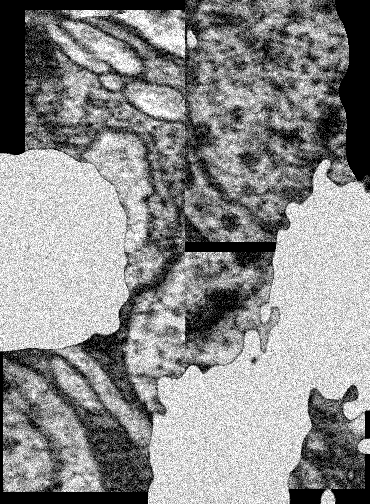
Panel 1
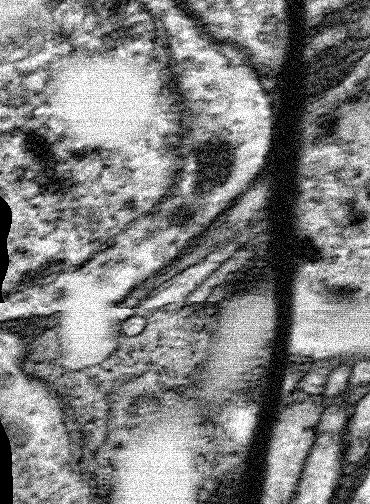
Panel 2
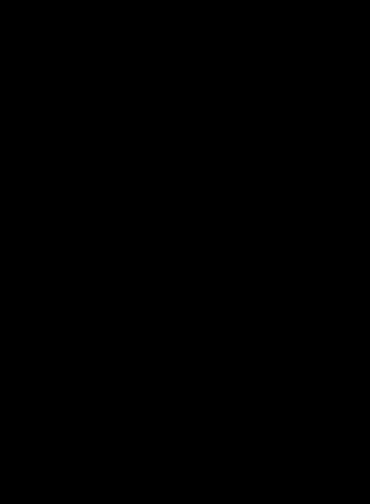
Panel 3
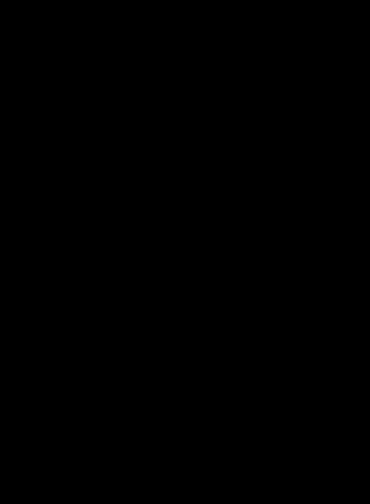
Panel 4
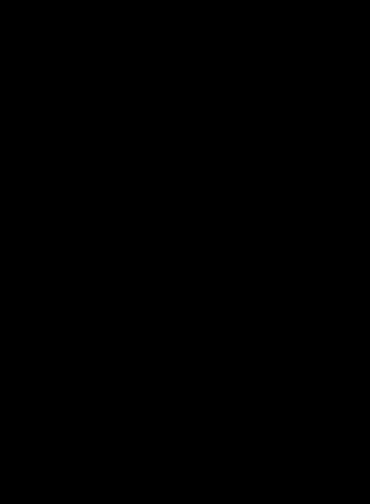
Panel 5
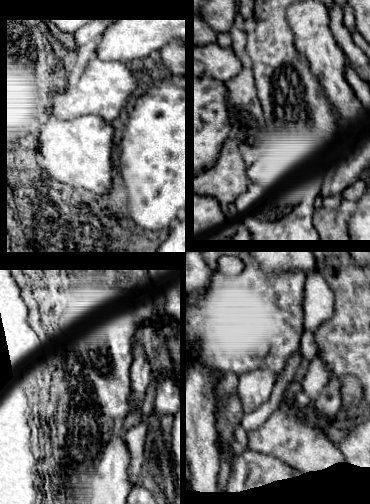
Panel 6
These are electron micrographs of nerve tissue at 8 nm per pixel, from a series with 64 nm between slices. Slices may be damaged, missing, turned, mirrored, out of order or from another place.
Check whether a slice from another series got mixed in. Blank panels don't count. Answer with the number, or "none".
6

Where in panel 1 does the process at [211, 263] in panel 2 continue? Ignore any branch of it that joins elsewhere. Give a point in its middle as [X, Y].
[126, 62]

